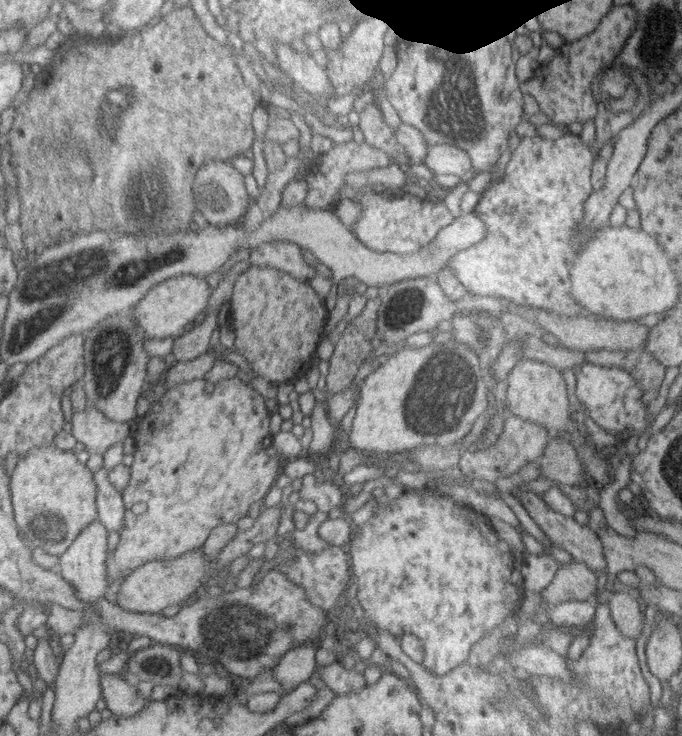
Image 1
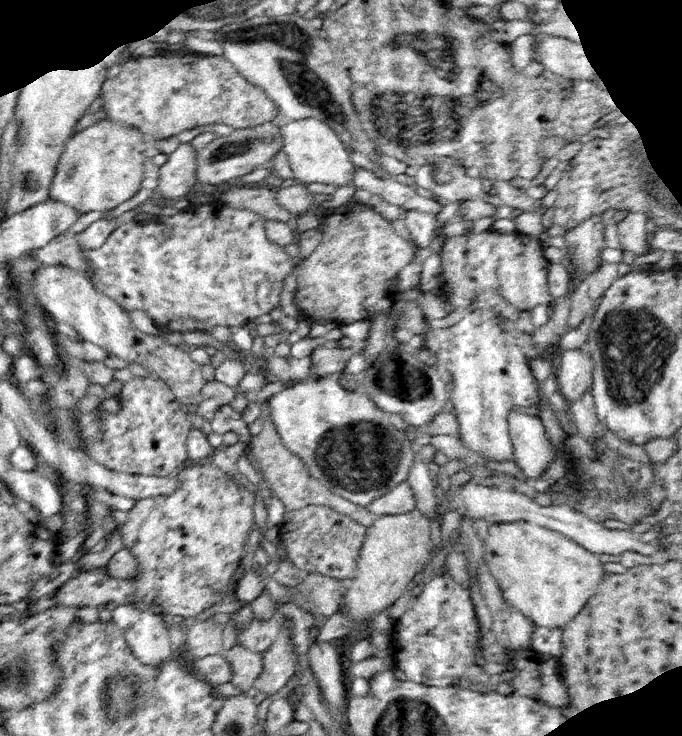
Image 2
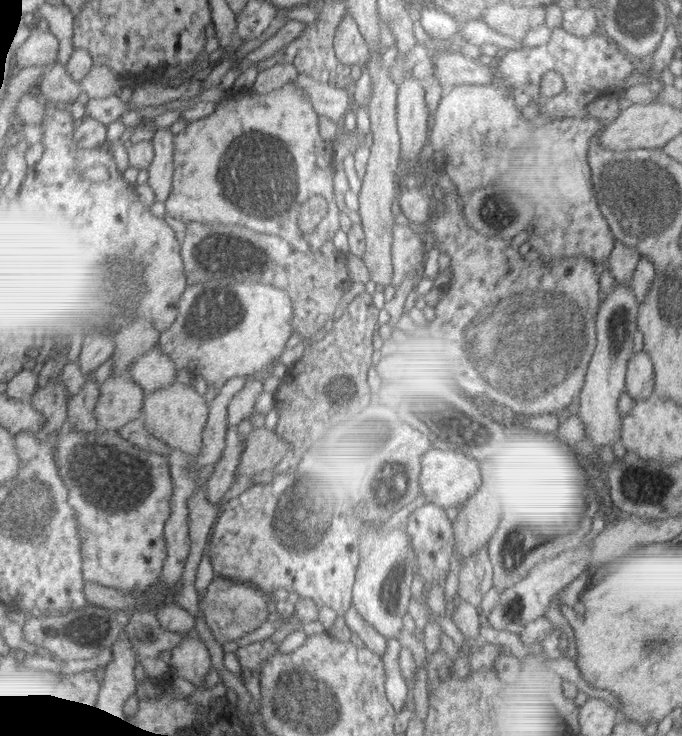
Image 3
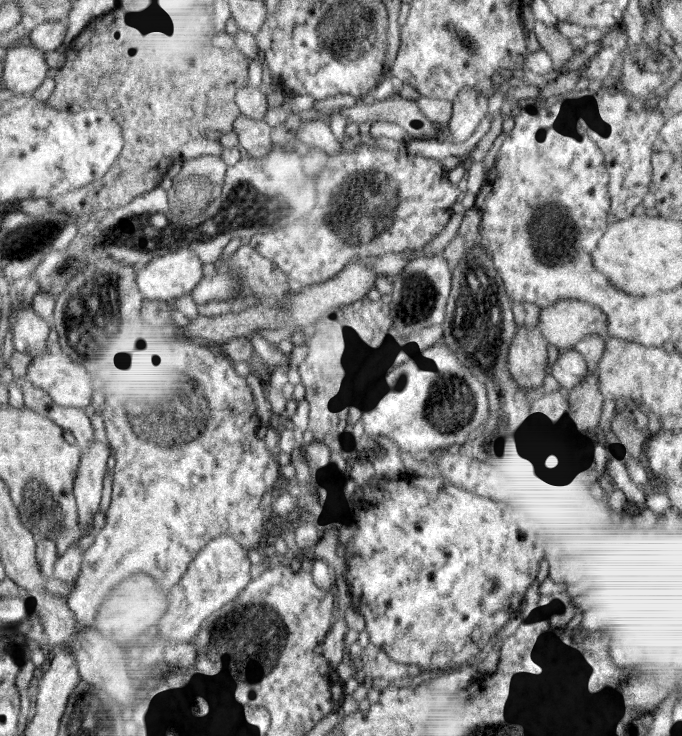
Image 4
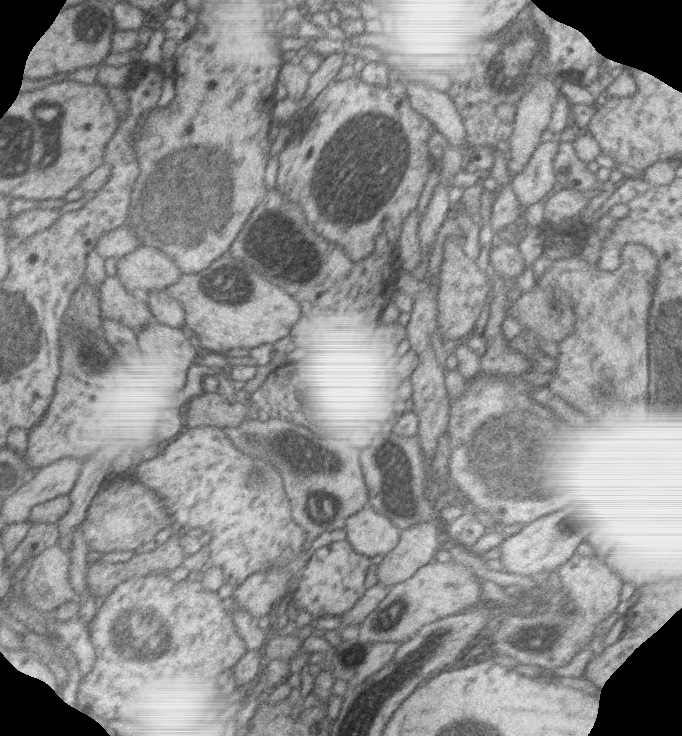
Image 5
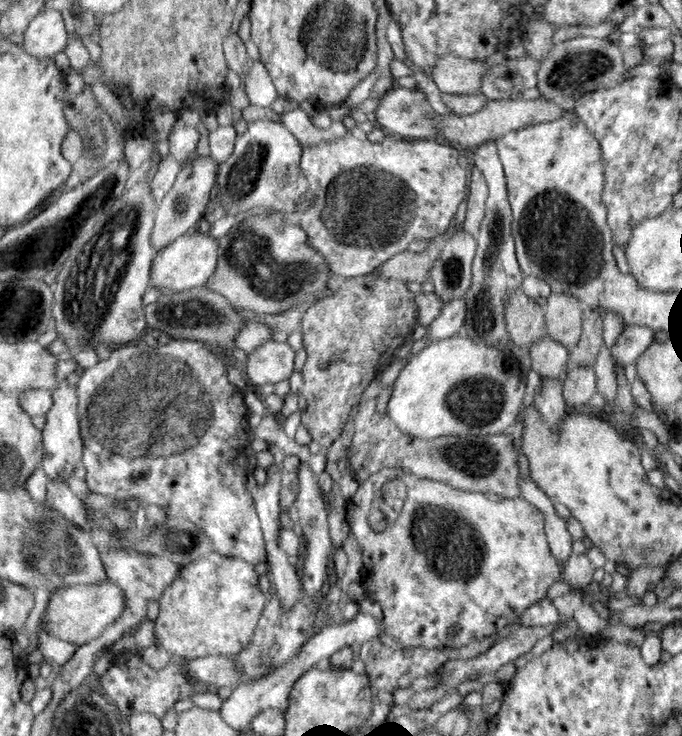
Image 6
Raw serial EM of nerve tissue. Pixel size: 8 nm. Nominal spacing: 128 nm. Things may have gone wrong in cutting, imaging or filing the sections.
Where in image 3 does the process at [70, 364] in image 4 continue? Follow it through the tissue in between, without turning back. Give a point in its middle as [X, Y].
[658, 428]

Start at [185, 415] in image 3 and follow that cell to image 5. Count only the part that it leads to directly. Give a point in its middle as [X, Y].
[166, 348]

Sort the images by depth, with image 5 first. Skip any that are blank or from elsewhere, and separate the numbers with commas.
5, 3, 6, 4, 1, 2

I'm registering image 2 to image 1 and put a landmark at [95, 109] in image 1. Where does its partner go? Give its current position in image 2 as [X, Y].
[462, 62]

